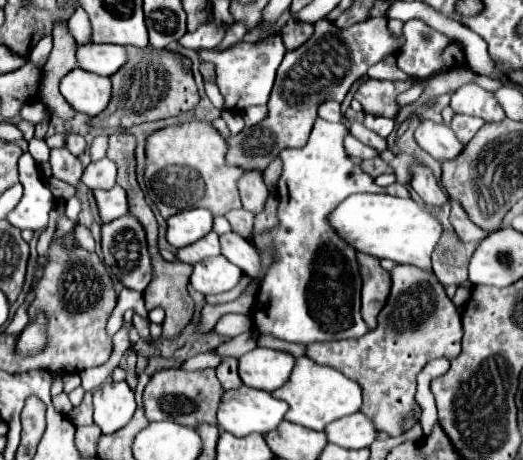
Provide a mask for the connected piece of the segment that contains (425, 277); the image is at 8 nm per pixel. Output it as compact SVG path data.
M395 265L391 271L391 293L377 317L377 327L367 331L359 339L345 339L345 341L315 342L307 345L307 357L311 357L315 363L329 365L343 375L351 377L363 387L363 407L361 413L365 413L373 423L385 431L389 437L399 437L403 433L403 421L411 415L419 419L421 407L415 401L415 377L425 367L427 361L435 357L447 357L453 359L461 351L461 317L457 313L457 307L451 303L451 299L445 293L443 283L435 277L429 269L419 269L415 265Z

